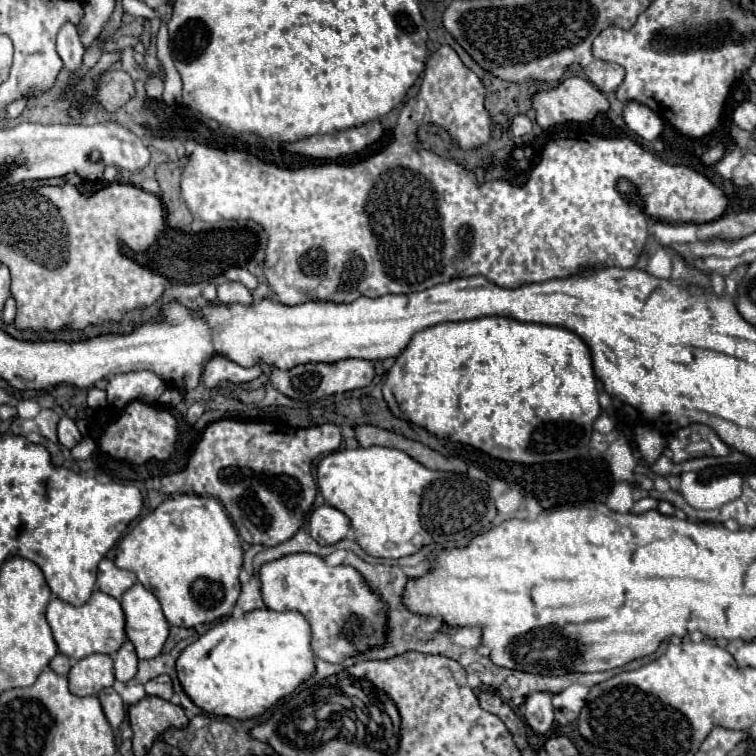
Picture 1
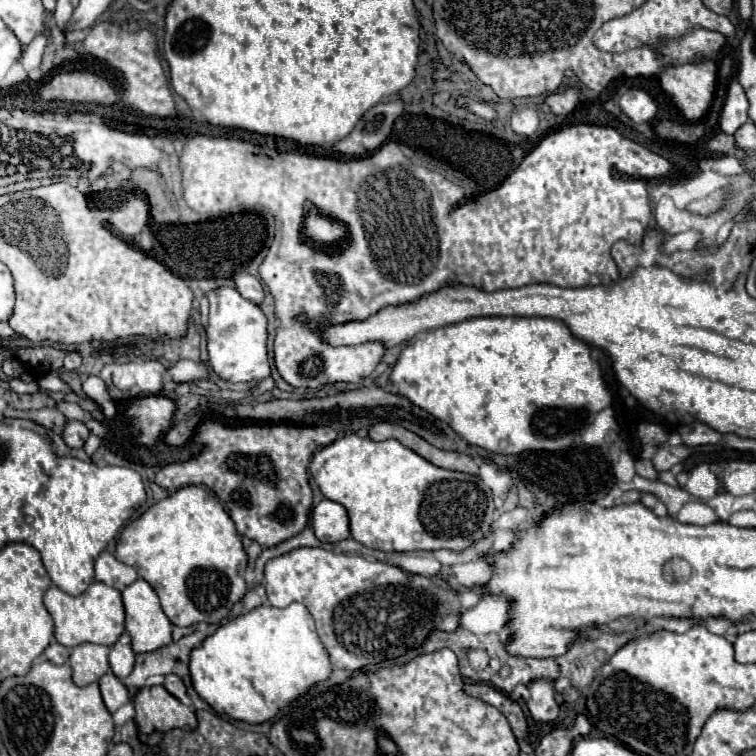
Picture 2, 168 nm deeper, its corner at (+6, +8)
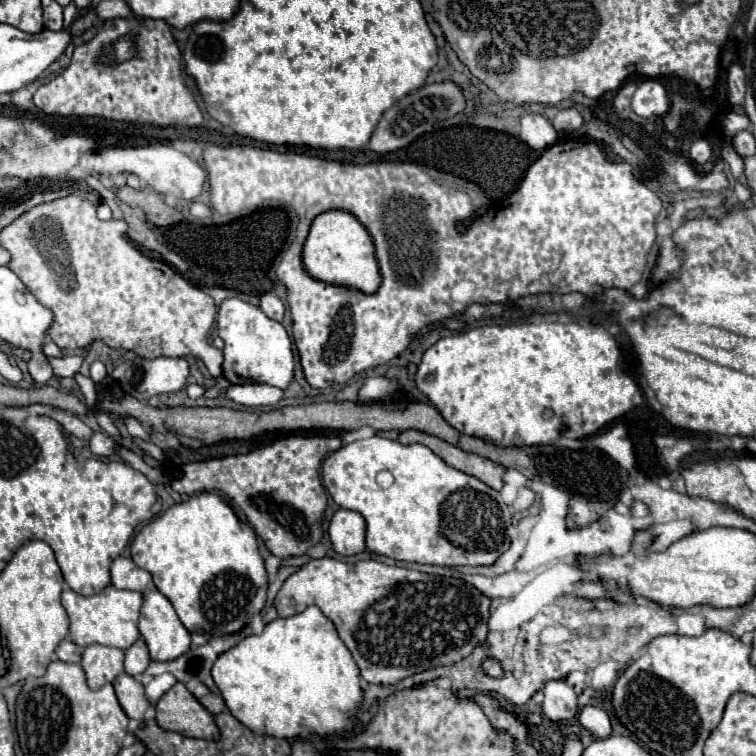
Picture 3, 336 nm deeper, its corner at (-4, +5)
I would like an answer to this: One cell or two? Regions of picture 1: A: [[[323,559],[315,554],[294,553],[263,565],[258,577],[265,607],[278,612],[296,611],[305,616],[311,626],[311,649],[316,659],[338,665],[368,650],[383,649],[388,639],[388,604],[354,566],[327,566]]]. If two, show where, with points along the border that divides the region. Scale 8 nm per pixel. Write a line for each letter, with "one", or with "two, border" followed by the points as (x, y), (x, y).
A: one

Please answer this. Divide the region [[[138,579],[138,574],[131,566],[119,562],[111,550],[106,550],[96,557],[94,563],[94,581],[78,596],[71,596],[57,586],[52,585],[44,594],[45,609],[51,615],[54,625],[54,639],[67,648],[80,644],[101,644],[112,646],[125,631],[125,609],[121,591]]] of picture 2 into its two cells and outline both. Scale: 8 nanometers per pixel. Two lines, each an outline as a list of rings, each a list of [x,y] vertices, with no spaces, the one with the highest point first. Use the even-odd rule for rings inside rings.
[[[106,550],[96,557],[94,563],[94,581],[107,584],[115,590],[123,591],[138,579],[138,574],[131,566],[119,562],[111,550]]]
[[[92,581],[84,592],[71,596],[52,585],[44,594],[45,609],[51,615],[54,625],[54,639],[67,648],[80,644],[101,644],[112,646],[125,631],[125,609],[120,590],[107,584]]]

